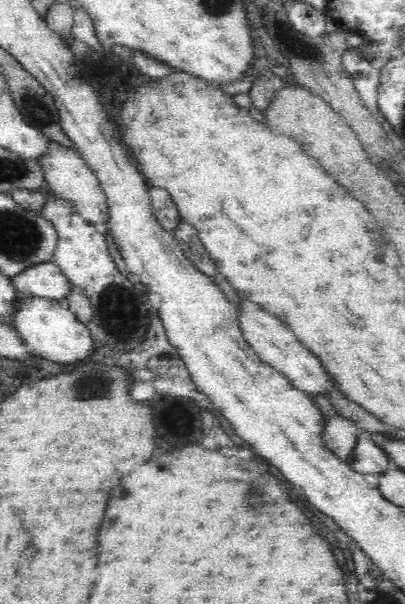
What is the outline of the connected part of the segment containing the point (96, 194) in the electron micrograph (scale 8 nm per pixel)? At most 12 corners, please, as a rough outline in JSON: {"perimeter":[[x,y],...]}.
{"perimeter":[[52,144],[45,187],[102,235],[110,205],[76,149]]}

